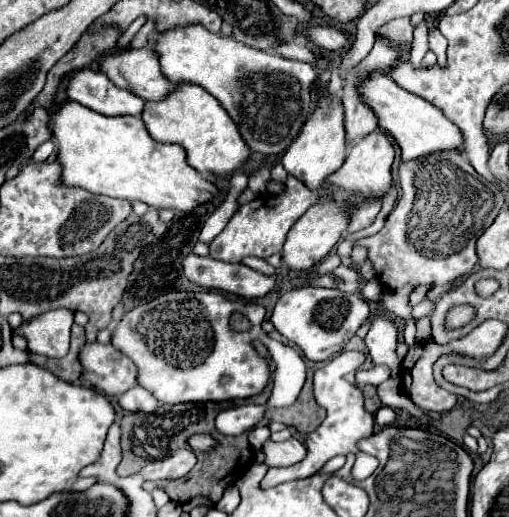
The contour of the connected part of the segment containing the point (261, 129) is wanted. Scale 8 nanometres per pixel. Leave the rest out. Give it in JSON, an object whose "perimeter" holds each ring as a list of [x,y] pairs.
{"perimeter":[[[189,25],[157,35],[153,47],[159,53],[161,71],[171,83],[193,83],[207,89],[231,115],[245,143],[261,155],[279,155],[301,131],[313,99],[311,89],[317,67],[295,59],[277,57],[245,47],[233,37],[209,33],[201,25]]]}

